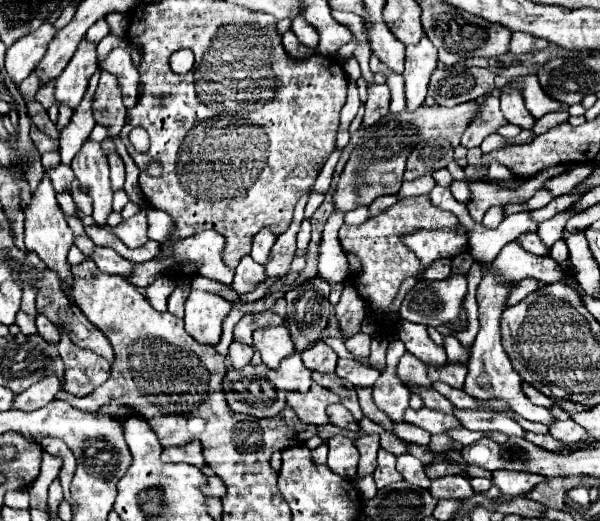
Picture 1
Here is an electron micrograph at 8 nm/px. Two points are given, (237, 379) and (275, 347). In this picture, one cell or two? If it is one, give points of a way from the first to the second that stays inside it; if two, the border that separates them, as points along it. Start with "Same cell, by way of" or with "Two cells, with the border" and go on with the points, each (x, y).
Two cells, with the border (263, 363), (266, 366), (268, 366), (268, 368), (276, 369), (278, 368), (278, 366), (280, 366), (284, 358), (287, 358), (288, 356), (297, 353)

